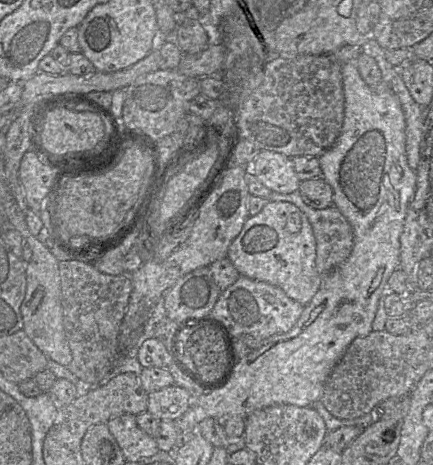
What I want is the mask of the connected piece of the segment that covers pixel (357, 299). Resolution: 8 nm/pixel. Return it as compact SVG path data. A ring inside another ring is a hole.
M355 62L342 63L342 83L345 98L344 122L334 145L322 154L319 159L322 170L322 178L332 187L333 205L336 206L343 216L347 219L353 230L354 244L350 256L334 267L329 273L324 275L321 286L311 301L305 305L304 310L296 324L287 332L274 335L263 342L260 348L251 350L251 352L237 363L229 382L222 388L205 392L198 398L192 398L192 403L187 411L178 419L172 420L176 423L183 434L183 443L187 438L194 436L198 432L198 425L206 418L224 420L231 416L247 417L251 413L278 404L288 404L298 407L308 407L313 402L320 400L323 394L324 384L332 372L333 368L343 357L346 349L357 337L365 337L372 332L372 323L374 321L379 301L388 290L388 279L392 272L400 265L400 235L403 230L407 209L414 198L416 191L416 171L411 169L406 156L406 122L400 101L396 94L390 89L389 85L382 81L376 88L370 88L362 79Z

